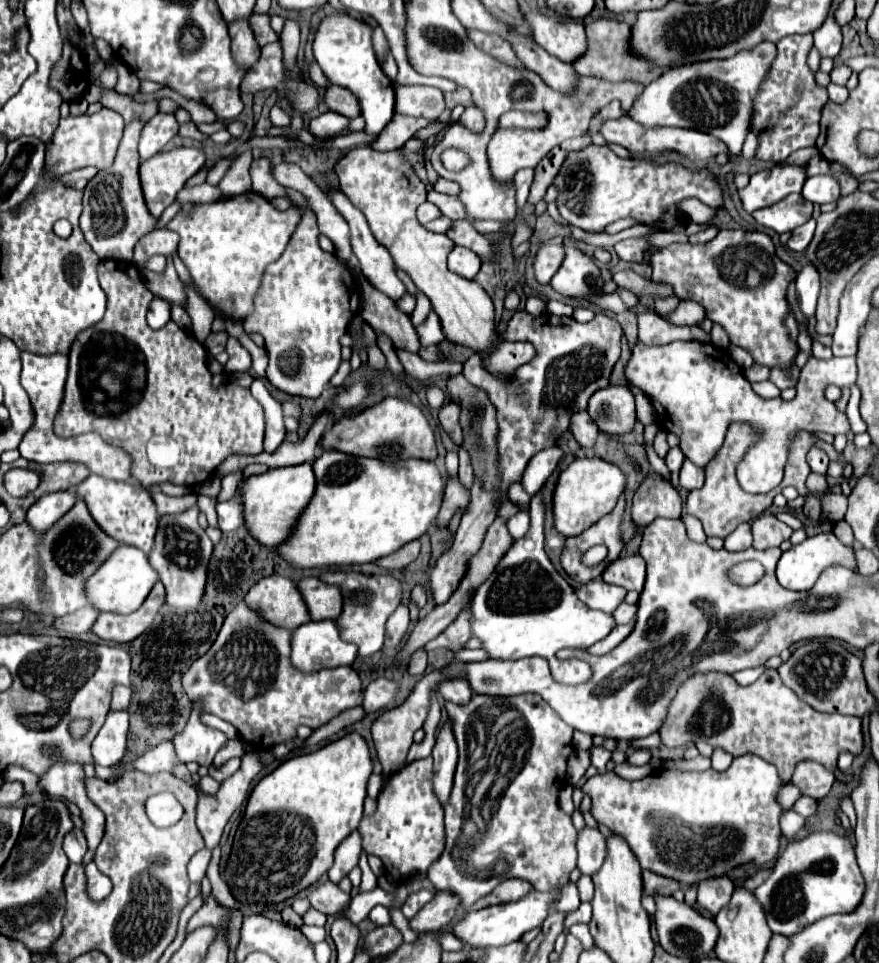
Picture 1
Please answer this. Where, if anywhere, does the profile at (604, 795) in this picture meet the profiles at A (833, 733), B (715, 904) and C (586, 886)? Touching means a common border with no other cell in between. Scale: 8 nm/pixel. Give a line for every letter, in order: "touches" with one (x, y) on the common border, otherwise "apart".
A: touches (763, 760)
B: touches (712, 877)
C: apart

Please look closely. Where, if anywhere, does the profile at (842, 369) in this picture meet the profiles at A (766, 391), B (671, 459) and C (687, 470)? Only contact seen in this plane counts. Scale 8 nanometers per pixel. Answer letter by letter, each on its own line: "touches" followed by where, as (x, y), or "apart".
A: touches (762, 396)
B: touches (682, 452)
C: touches (694, 462)

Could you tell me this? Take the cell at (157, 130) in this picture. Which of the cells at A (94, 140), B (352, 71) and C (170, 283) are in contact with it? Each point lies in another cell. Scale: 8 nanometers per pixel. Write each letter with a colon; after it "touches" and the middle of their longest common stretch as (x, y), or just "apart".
A: apart
B: apart
C: apart

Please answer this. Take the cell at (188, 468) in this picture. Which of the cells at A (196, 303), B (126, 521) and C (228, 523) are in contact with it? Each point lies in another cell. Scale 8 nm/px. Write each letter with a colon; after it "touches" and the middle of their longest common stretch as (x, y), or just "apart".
A: touches (196, 338)
B: touches (140, 484)
C: apart

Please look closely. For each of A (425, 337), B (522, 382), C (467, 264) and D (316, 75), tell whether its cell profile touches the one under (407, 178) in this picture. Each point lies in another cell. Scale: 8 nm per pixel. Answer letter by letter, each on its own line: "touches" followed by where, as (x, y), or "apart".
A: touches (439, 323)
B: touches (518, 368)
C: touches (452, 270)
D: apart

